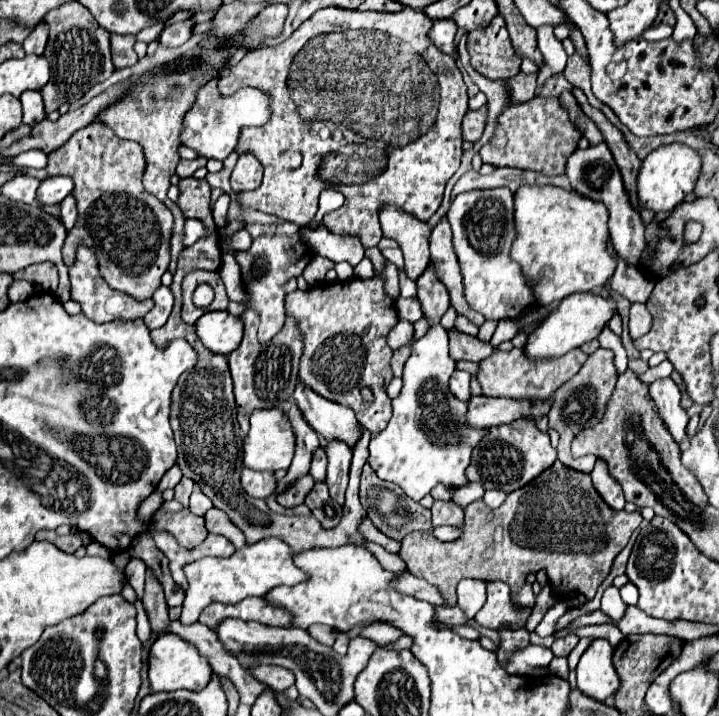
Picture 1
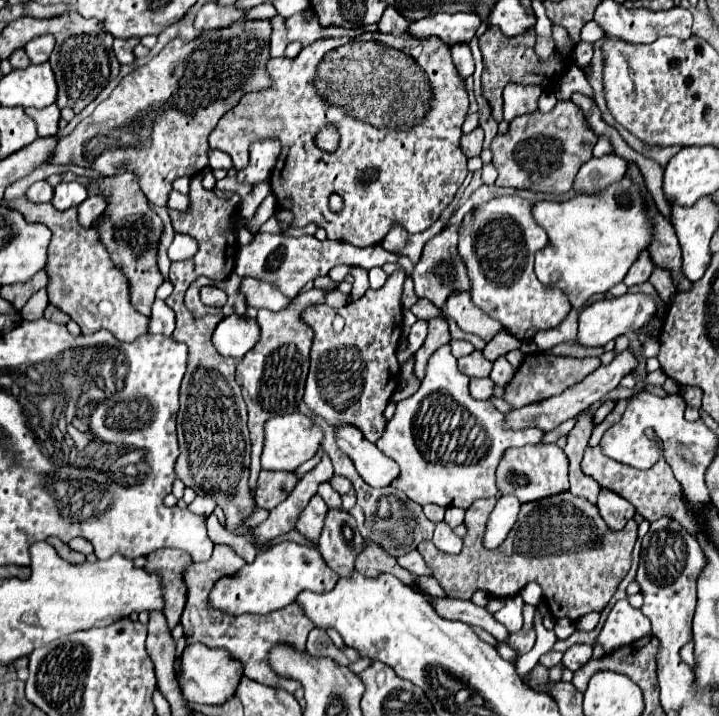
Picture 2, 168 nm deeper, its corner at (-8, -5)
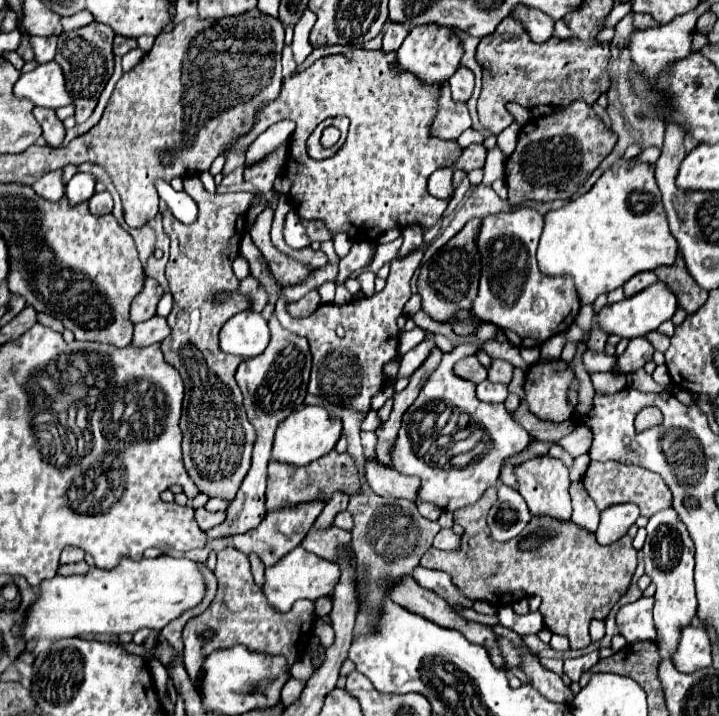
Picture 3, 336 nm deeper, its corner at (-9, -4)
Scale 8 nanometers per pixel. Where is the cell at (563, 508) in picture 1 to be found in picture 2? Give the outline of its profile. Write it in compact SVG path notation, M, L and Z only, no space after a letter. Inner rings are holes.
M563 491L539 501L523 503L505 541L497 549L487 549L483 537L493 507L495 499L479 499L467 509L467 535L459 555L439 551L433 541L421 541L417 547L427 567L433 571L433 577L449 597L471 599L477 589L487 591L491 597L511 597L529 581L535 581L541 585L555 619L569 617L571 621L577 621L585 613L605 609L631 567L631 551L637 541L635 519L627 521L621 531L613 531L599 515L597 505L591 505L583 497L575 497L571 491Z

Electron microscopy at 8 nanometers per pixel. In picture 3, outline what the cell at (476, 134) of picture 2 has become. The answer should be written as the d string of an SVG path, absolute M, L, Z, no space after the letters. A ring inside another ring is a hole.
M472 144L466 150L462 150L462 154L454 162L454 166L456 166L456 170L462 170L462 172L468 174L470 170L482 168L484 166L484 160L486 160L486 148L484 146L478 146L478 144Z

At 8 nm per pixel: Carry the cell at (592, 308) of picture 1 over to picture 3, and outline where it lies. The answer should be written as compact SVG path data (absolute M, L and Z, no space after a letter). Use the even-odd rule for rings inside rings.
M654 282L652 286L648 286L646 290L638 292L632 298L626 298L612 306L604 306L596 318L606 334L618 334L622 338L636 338L636 336L646 336L648 332L656 330L662 322L670 320L676 308L678 308L678 300L674 292L668 286L664 286L664 282Z

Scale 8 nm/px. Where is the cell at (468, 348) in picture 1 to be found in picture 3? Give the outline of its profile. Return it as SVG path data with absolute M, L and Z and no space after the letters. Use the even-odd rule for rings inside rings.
M476 356L462 358L462 360L454 366L454 374L460 376L460 378L464 378L464 380L472 380L472 382L476 382L476 384L482 382L482 380L486 380L486 376L488 376L486 368L478 362Z

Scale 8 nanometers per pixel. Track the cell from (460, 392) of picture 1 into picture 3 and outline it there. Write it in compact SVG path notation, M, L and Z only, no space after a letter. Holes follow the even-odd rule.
M484 380L484 382L478 384L476 394L478 394L478 400L482 400L482 402L500 404L500 402L506 400L508 390L506 390L504 384L494 384L494 382L490 382L490 380Z

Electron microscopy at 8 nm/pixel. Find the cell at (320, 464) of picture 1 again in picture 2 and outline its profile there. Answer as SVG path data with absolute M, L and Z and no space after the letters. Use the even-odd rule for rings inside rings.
M323 481L321 485L319 485L319 491L317 491L321 497L323 497L323 501L327 503L327 507L341 507L341 497L339 497L339 493L329 485L329 481Z

